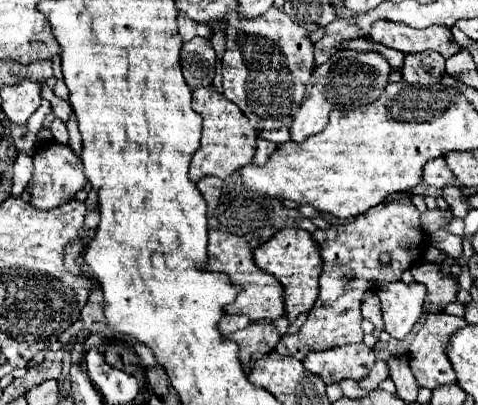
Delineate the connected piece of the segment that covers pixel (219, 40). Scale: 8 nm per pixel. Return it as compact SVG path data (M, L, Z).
M221 27L215 29L215 33L213 33L213 37L211 37L211 43L213 43L213 47L215 47L217 57L223 59L223 53L225 53L225 35L223 35L223 29L221 29Z

